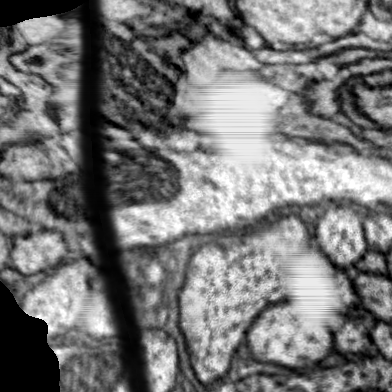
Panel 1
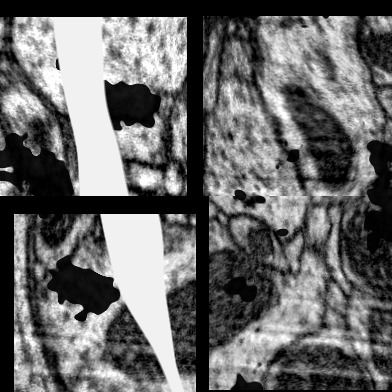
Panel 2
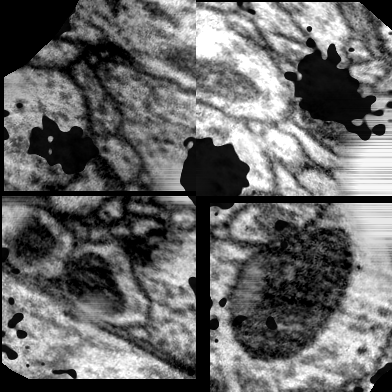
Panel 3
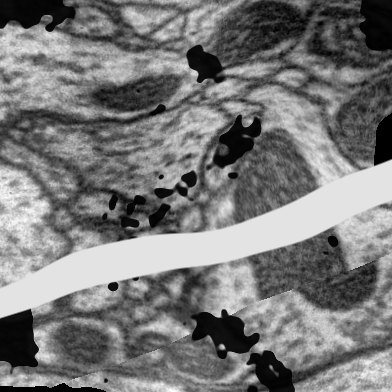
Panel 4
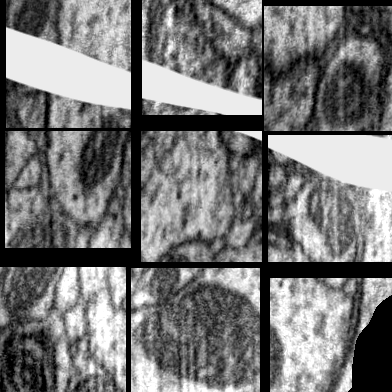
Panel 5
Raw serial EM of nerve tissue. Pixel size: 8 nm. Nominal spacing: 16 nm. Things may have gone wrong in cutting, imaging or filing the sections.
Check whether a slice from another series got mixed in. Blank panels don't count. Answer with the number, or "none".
1

